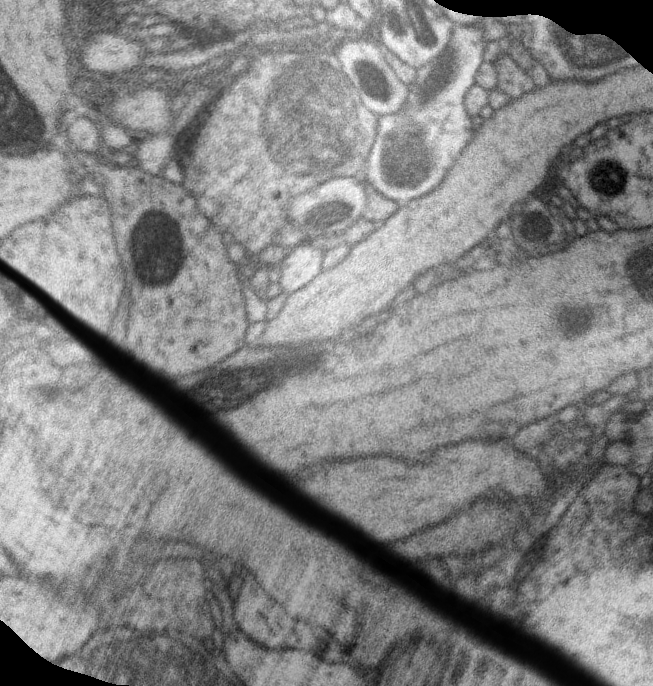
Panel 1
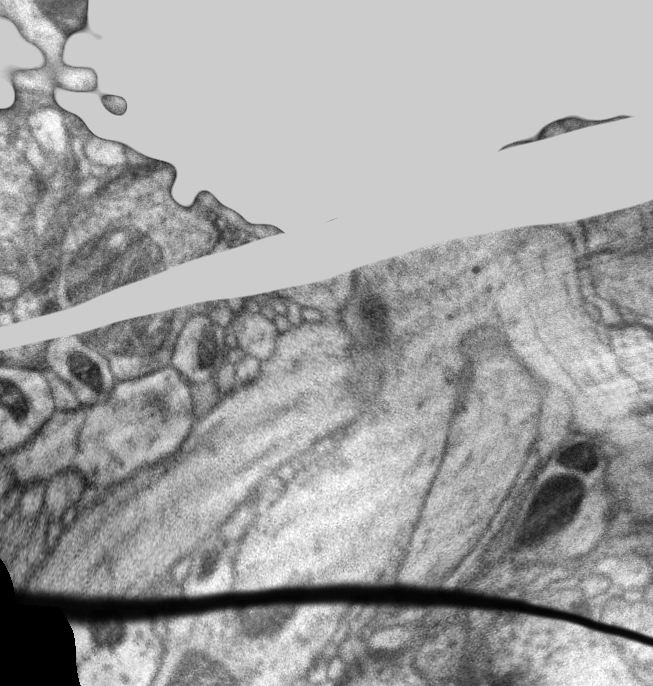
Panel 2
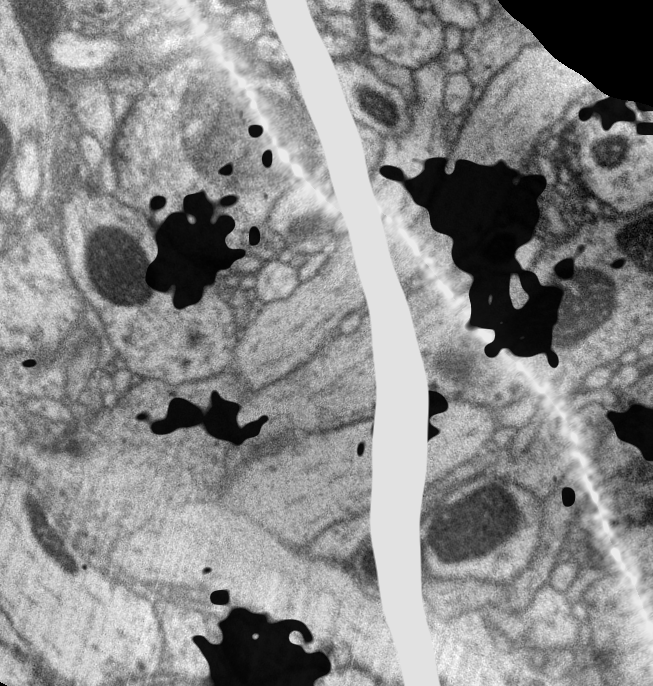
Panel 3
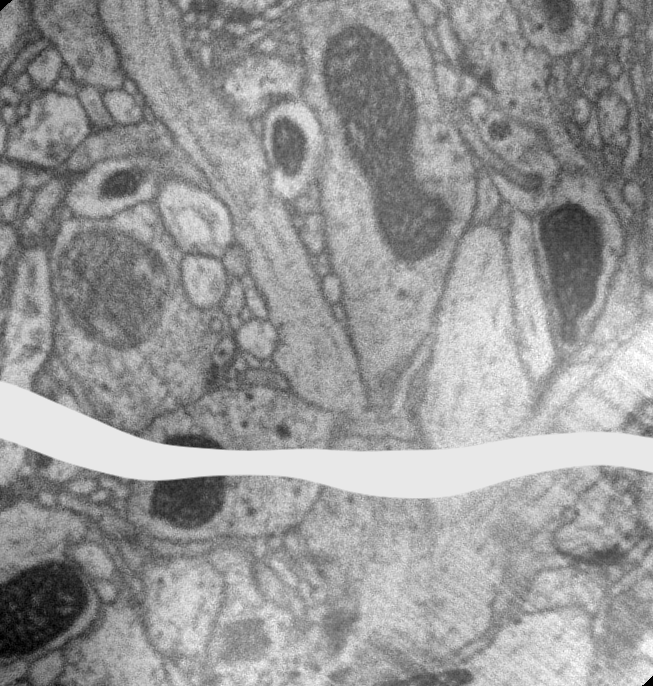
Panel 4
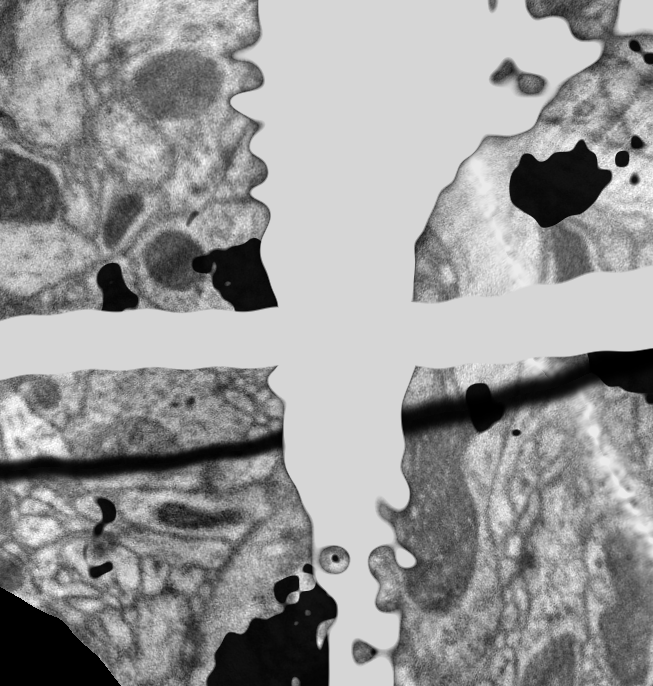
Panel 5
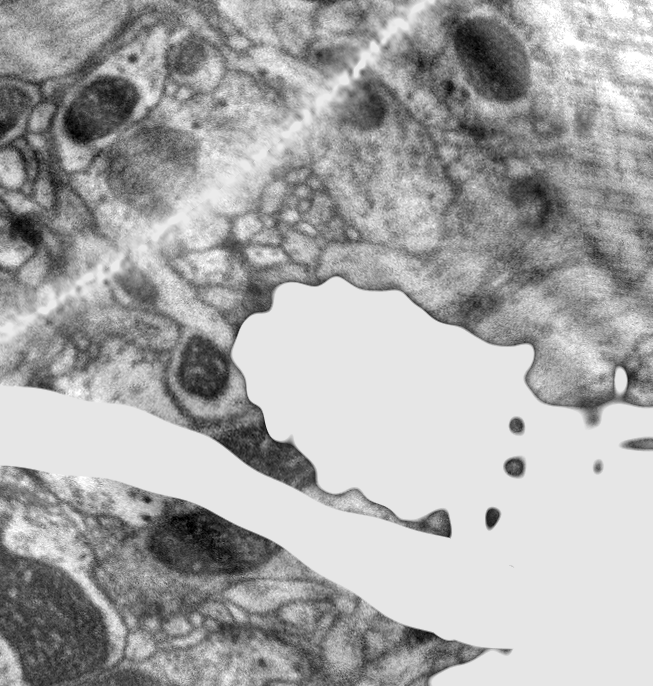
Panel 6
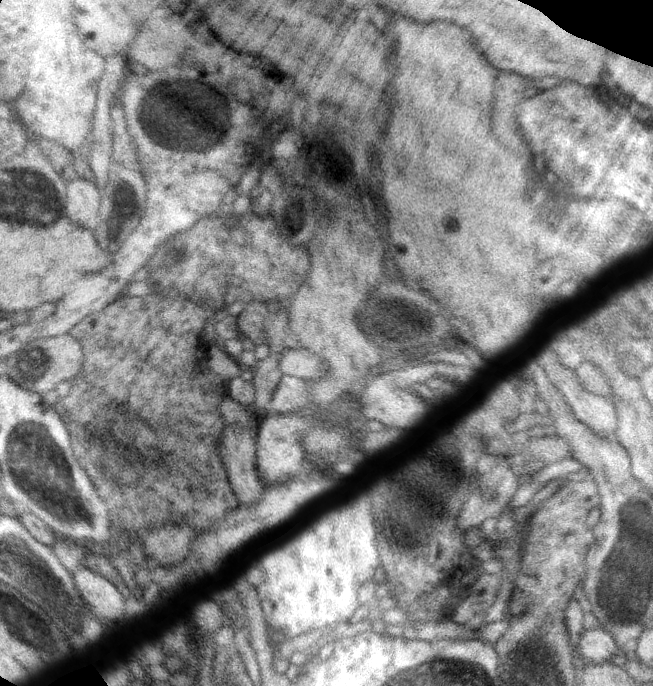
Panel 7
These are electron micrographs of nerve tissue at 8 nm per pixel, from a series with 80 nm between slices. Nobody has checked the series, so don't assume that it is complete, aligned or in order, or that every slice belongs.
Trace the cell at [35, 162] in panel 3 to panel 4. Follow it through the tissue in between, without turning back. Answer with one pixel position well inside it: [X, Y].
[96, 560]

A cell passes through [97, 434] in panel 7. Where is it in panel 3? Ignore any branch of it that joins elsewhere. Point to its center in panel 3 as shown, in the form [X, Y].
[210, 145]

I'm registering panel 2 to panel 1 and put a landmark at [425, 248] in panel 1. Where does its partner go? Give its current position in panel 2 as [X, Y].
[230, 475]

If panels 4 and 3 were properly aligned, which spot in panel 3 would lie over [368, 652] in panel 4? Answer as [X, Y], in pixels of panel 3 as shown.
[60, 484]

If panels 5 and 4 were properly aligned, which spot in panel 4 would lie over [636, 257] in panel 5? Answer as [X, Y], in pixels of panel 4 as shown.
[641, 271]

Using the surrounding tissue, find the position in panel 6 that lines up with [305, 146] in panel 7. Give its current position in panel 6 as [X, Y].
[538, 187]

